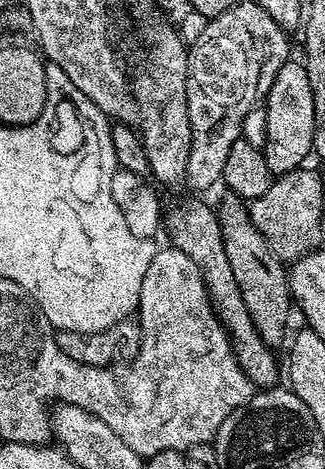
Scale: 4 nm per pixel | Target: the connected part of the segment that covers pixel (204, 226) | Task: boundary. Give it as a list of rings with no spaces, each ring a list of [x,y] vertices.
[[[195,198],[186,208],[177,212],[174,220],[166,219],[163,224],[164,231],[169,231],[168,243],[172,247],[183,250],[195,266],[199,266],[199,274],[203,274],[205,288],[209,291],[209,300],[213,303],[221,325],[229,333],[233,341],[233,352],[237,355],[239,366],[247,374],[247,378],[255,386],[273,386],[277,380],[277,360],[272,356],[270,345],[259,338],[255,326],[251,322],[251,314],[247,314],[247,306],[243,306],[243,298],[239,294],[239,286],[235,282],[235,274],[231,274],[231,262],[227,262],[227,254],[221,247],[221,224],[217,220],[216,211],[208,208],[203,199]]]

